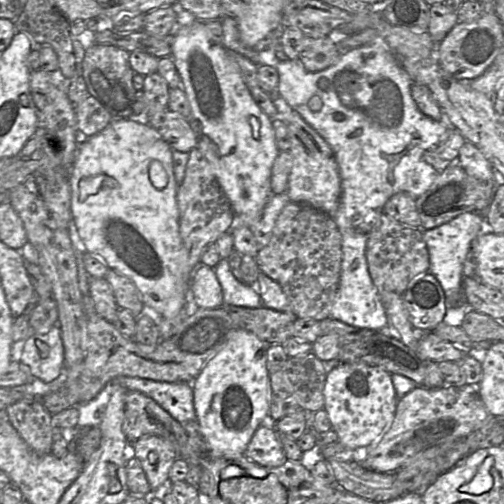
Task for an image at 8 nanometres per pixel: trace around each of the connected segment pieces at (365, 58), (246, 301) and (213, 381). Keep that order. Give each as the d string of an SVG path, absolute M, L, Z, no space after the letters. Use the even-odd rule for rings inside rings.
M381 41L342 53L335 64L319 72L310 72L298 60L288 58L275 61L274 66L279 75L277 92L325 140L338 165L341 197L333 219L341 234L342 262L339 287L330 317L350 326L380 331L388 325L388 317L368 271L366 245L369 234L384 213L384 205L390 197L404 192L417 199L430 188L440 172L423 160L423 154L435 149L450 124L433 120L419 110L411 95L411 78L402 67L399 57ZM313 96L318 96L323 103L318 112L308 106Z
M221 258L213 269L222 288L224 304L245 308L256 308L262 305L257 286L238 281L226 259Z
M234 329L228 336L224 347L205 365L196 379L192 382L193 402L196 413L196 421L200 426L202 435L213 453L244 453L249 441L256 429L261 425L265 416L269 415L269 406L271 400L270 373L267 366L267 347L268 345L261 341L254 333L245 329Z

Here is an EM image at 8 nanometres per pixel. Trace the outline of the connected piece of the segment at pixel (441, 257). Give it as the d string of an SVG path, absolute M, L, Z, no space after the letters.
M463 213L449 222L430 230L422 230L429 254L429 272L437 279L446 297L447 312L443 323L460 326L469 305L461 303L463 267L469 258L472 245L481 234L492 232L484 213Z

